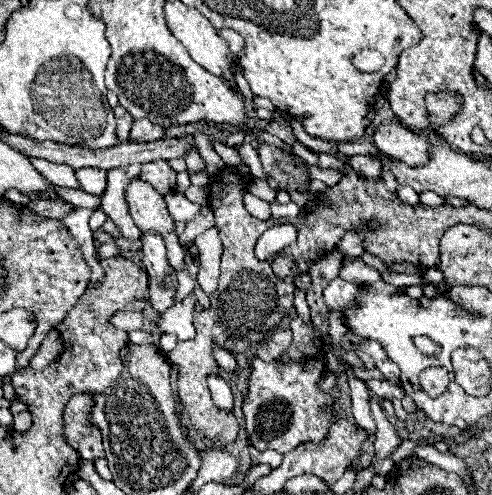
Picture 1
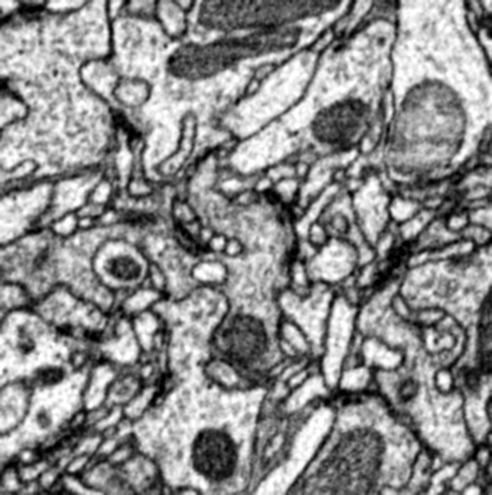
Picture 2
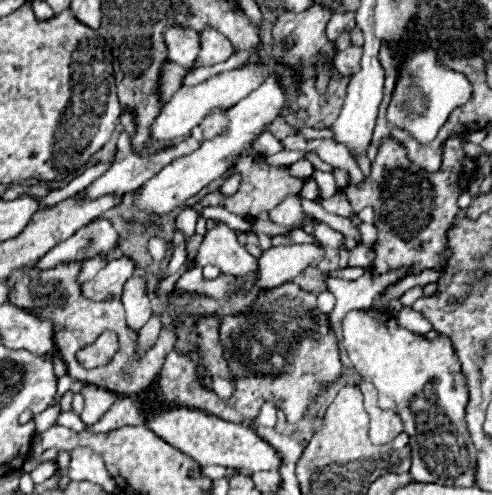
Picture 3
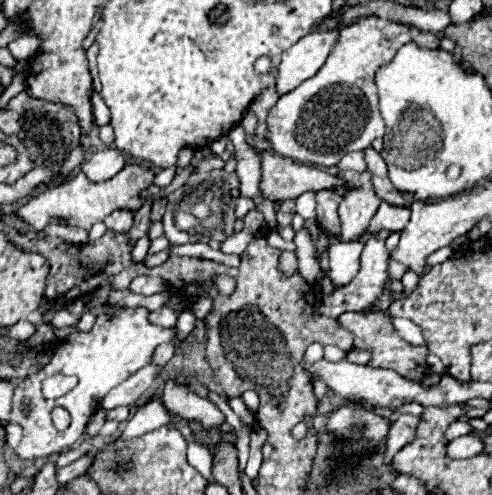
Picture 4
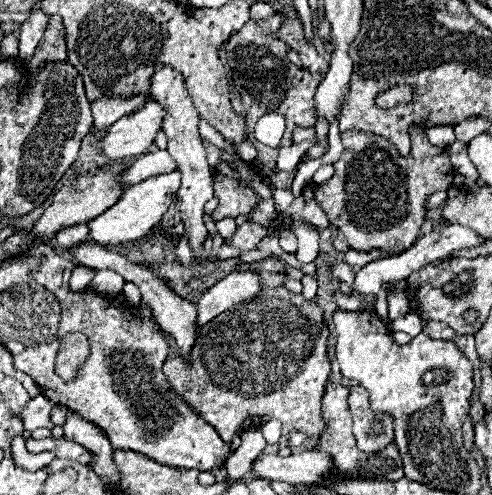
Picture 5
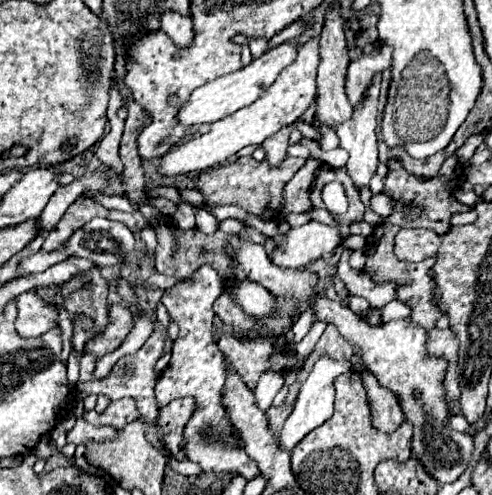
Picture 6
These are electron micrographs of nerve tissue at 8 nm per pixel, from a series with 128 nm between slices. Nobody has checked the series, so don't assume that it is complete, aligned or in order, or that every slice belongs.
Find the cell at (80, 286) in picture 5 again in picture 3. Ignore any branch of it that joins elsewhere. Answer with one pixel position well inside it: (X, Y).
(90, 269)

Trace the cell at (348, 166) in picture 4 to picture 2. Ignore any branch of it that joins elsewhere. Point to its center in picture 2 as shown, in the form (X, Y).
(321, 174)

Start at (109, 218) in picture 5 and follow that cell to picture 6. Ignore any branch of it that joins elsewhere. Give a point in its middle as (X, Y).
(285, 102)

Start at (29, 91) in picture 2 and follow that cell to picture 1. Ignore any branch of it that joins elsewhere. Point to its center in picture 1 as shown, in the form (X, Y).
(442, 0)

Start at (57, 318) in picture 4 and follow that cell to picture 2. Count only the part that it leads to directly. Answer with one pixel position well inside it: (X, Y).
(143, 298)

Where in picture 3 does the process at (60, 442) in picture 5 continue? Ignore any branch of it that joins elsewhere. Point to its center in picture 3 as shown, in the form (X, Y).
(143, 465)

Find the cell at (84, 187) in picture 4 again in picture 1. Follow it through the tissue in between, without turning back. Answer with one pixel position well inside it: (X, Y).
(449, 174)

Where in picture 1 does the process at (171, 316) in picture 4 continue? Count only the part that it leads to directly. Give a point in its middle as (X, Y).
(337, 294)

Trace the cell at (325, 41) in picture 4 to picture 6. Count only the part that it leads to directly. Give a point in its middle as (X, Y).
(219, 99)

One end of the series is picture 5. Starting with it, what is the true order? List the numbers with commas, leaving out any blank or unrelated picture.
5, 3, 6, 2, 1, 4

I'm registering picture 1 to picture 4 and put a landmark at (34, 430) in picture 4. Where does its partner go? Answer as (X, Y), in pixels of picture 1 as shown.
(457, 393)

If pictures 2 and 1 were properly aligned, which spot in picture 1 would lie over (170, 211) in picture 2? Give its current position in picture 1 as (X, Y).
(327, 172)

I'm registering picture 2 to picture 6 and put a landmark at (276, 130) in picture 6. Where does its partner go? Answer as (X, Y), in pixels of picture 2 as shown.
(284, 156)

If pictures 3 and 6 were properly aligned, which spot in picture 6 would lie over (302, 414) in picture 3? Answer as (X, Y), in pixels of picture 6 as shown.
(301, 406)

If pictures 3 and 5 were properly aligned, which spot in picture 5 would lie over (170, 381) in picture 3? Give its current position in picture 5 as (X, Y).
(154, 394)

